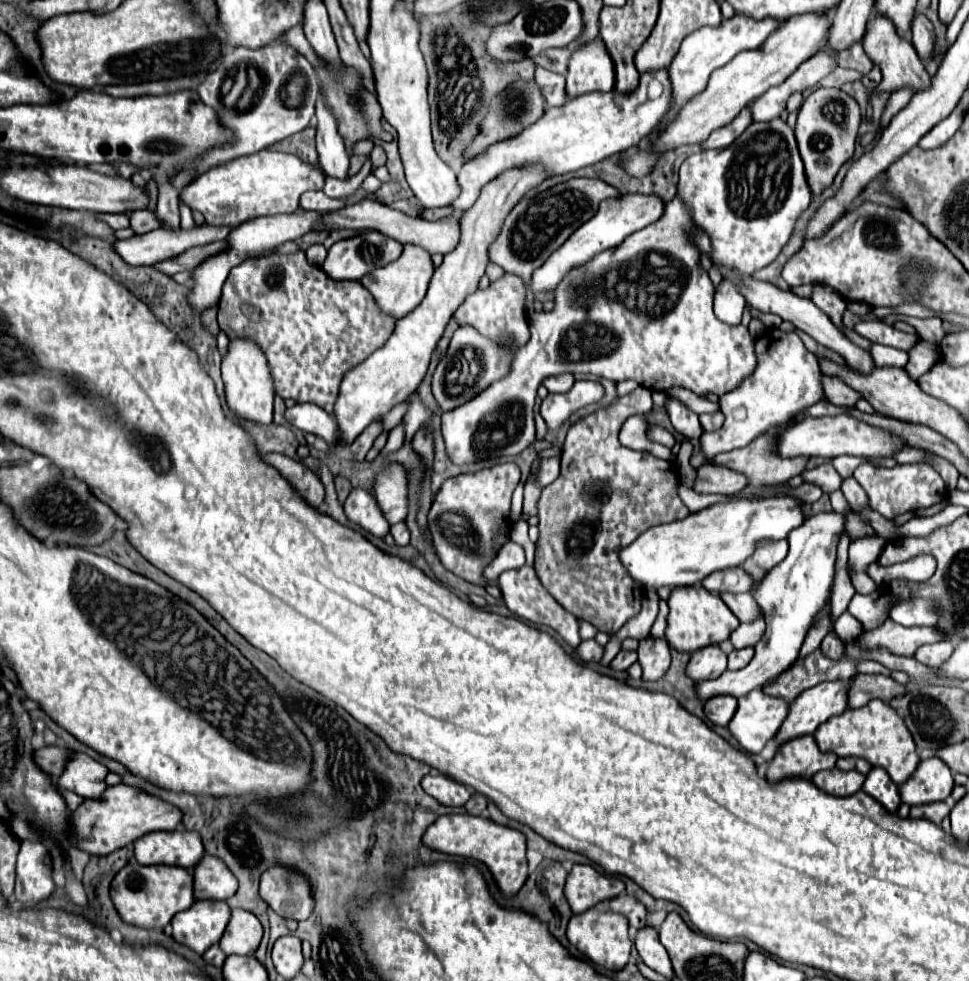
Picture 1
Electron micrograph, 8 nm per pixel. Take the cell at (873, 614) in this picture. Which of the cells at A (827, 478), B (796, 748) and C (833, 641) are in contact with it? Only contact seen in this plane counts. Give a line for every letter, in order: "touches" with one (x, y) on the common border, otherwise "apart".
A: apart
B: apart
C: apart

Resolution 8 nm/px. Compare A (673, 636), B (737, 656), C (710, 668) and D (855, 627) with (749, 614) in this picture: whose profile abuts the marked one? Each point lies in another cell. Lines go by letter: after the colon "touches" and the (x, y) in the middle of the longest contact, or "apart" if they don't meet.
A: touches (730, 609)
B: apart
C: apart
D: apart

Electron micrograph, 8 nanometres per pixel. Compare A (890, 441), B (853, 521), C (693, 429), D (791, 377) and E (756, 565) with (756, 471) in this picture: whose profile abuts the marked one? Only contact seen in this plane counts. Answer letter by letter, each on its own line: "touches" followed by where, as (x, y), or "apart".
A: touches (787, 456)
B: apart
C: apart
D: touches (744, 446)
E: apart

